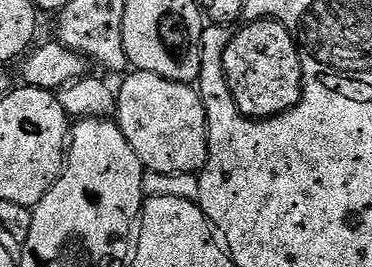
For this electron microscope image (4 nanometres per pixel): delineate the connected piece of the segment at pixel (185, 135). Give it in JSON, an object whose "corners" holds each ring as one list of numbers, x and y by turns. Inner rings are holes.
{"corners":[[133,70,123,79,124,84,118,87,114,119,145,168,158,173,191,175,203,171,208,160,208,122,199,90,145,71]]}

